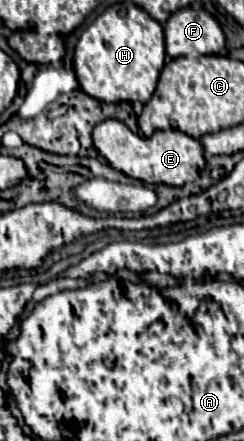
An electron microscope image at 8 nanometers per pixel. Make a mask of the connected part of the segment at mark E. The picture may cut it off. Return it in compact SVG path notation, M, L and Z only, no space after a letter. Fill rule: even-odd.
M104 119L92 131L92 141L98 155L114 169L122 171L128 177L140 179L144 183L168 183L168 185L184 185L188 181L198 179L200 169L204 169L204 149L198 139L188 137L178 129L156 131L152 137L134 135L122 121Z

